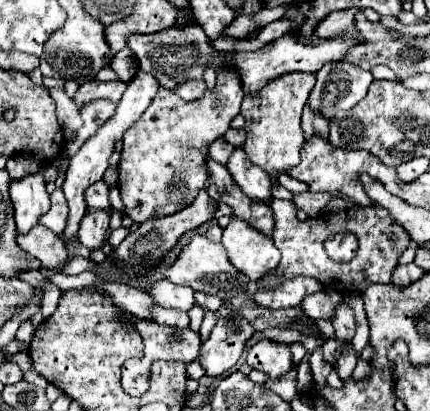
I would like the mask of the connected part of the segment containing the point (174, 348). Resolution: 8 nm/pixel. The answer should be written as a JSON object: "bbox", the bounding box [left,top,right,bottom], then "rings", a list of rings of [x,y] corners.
{"bbox":[118,311,202,361],"rings":[[[118,311],[118,321],[134,327],[140,337],[144,339],[144,357],[150,361],[164,359],[164,361],[194,361],[198,357],[202,339],[198,331],[176,329],[170,325],[160,325],[154,321],[140,319],[126,311]]]}

